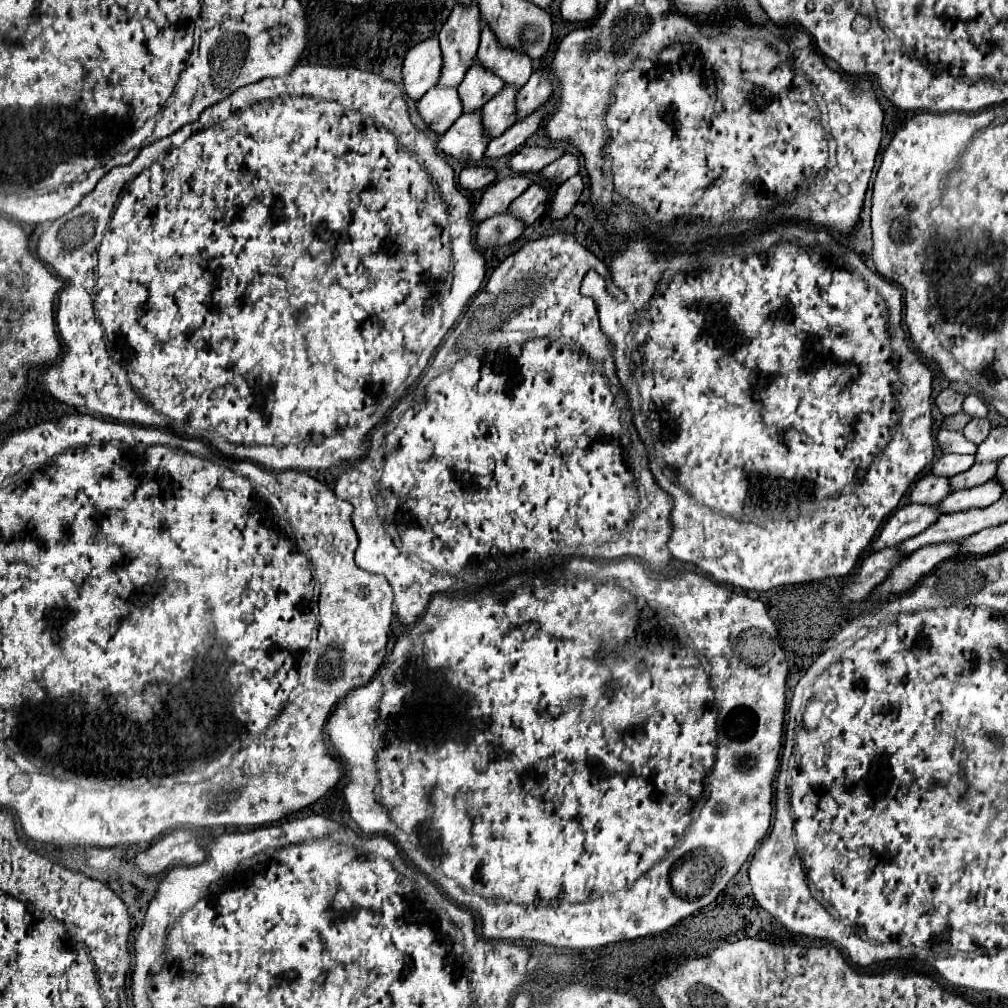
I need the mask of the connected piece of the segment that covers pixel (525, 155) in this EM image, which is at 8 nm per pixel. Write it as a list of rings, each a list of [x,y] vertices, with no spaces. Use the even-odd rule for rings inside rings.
[[[556,144],[556,146],[524,146],[520,148],[512,160],[510,166],[518,172],[518,174],[530,174],[530,172],[540,172],[542,168],[546,168],[550,162],[558,160],[564,154],[564,146]]]

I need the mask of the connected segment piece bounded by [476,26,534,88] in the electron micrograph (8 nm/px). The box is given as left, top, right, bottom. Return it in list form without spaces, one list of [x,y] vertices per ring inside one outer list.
[[[490,26],[482,28],[482,38],[480,38],[480,48],[478,56],[480,62],[484,62],[484,68],[490,72],[496,72],[506,84],[522,88],[530,74],[532,74],[532,58],[526,56],[524,52],[516,48],[506,48],[496,40],[496,34],[492,32]]]

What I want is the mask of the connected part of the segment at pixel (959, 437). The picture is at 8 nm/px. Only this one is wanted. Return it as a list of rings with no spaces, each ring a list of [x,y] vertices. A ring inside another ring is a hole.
[[[940,430],[938,432],[938,446],[940,450],[946,454],[946,452],[956,452],[956,454],[974,454],[976,452],[976,444],[966,440],[962,432],[958,430]]]

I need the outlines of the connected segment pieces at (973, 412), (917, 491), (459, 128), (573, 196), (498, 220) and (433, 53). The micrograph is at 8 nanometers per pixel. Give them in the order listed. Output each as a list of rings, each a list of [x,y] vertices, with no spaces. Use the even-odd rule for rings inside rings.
[[[970,394],[964,400],[962,410],[974,418],[986,418],[988,416],[988,404],[984,402],[984,398],[980,398],[978,394]]]
[[[928,474],[928,476],[924,476],[924,478],[920,478],[916,482],[916,486],[914,486],[912,494],[910,494],[910,502],[918,502],[918,504],[938,504],[948,494],[952,494],[950,478]]]
[[[482,110],[462,114],[450,130],[438,140],[438,148],[450,154],[458,162],[480,162],[484,158],[486,146],[492,138],[486,134],[482,124]]]
[[[576,174],[576,176],[568,178],[564,184],[560,184],[558,190],[556,190],[554,196],[552,196],[550,214],[552,214],[554,218],[566,216],[566,214],[572,210],[572,206],[576,204],[576,200],[580,198],[582,190],[584,190],[584,180],[582,180],[580,174]]]
[[[504,210],[488,220],[484,220],[478,226],[476,238],[480,248],[488,248],[488,246],[500,246],[500,244],[508,244],[512,240],[516,240],[522,232],[524,232],[526,224],[522,218],[514,216],[510,210]]]
[[[428,38],[404,58],[404,88],[412,100],[420,100],[432,86],[438,84],[442,74],[442,50],[438,38]]]

